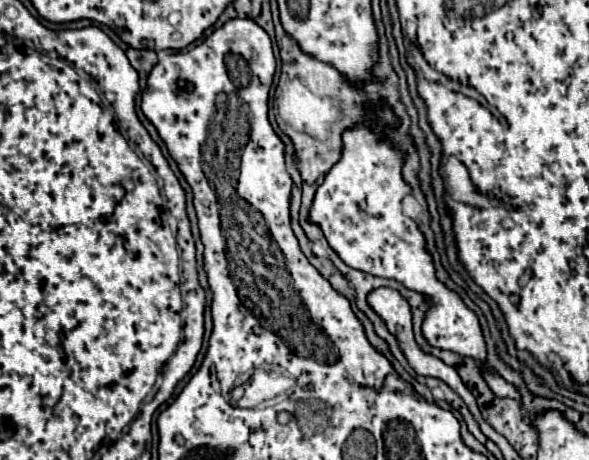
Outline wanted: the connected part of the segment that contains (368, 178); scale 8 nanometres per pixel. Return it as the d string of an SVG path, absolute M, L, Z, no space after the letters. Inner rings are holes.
M366 105L366 109L370 111L368 123L358 123L344 129L342 157L318 187L310 209L310 221L322 227L330 247L346 265L378 277L396 279L406 289L420 293L428 301L428 311L422 323L426 341L432 347L448 349L478 361L480 373L496 397L520 401L518 389L486 365L486 341L476 313L464 305L456 291L448 289L436 279L436 267L432 255L426 251L426 239L418 229L418 221L402 213L402 199L404 195L412 193L410 185L402 177L406 155L404 151L396 149L386 135L386 129L398 127L398 117L390 107L384 105Z

